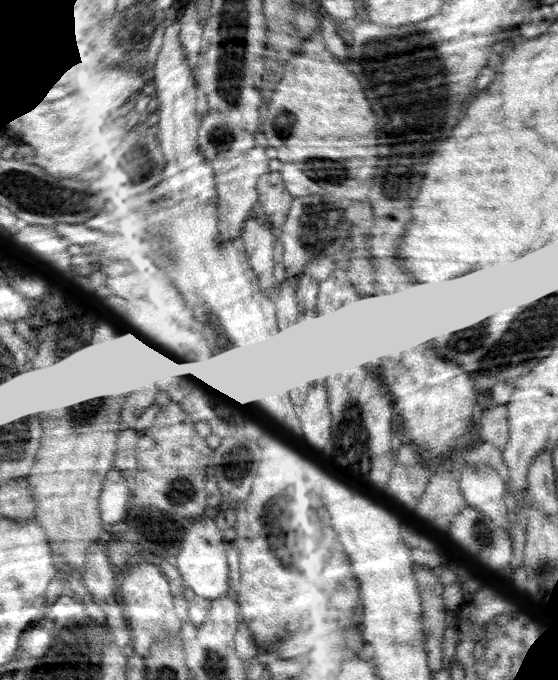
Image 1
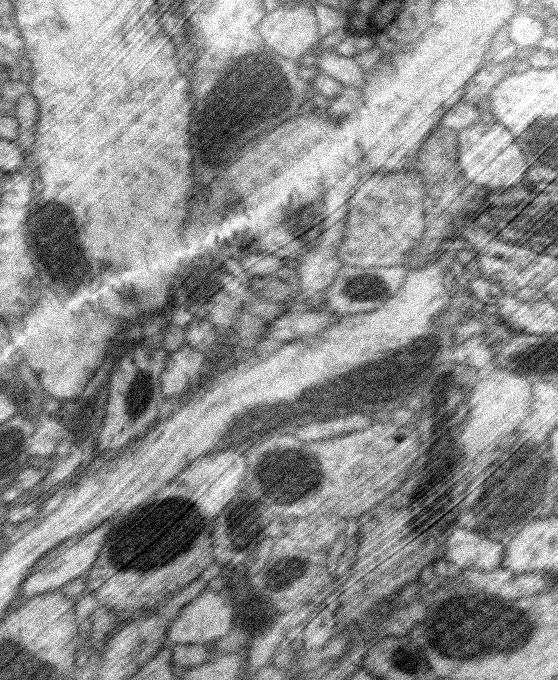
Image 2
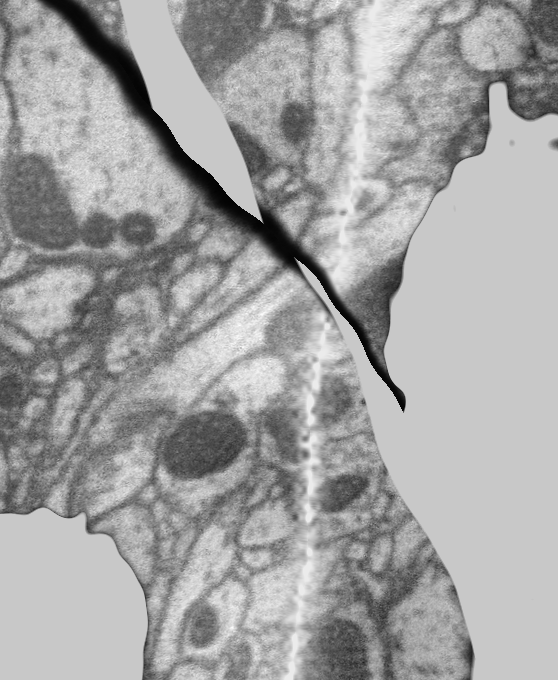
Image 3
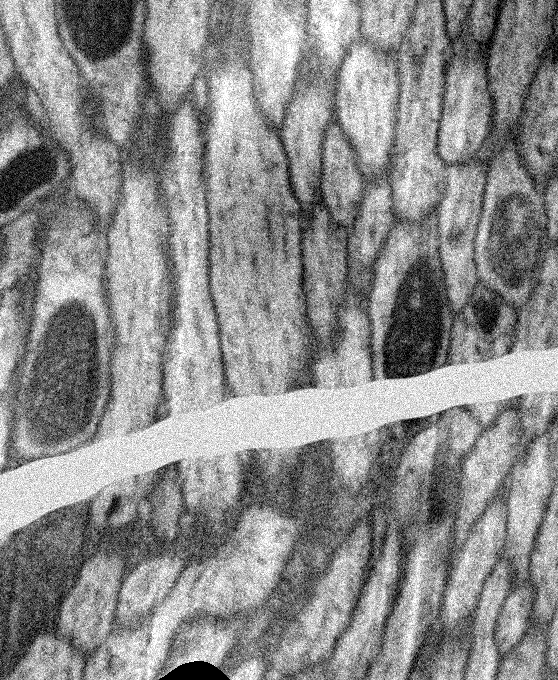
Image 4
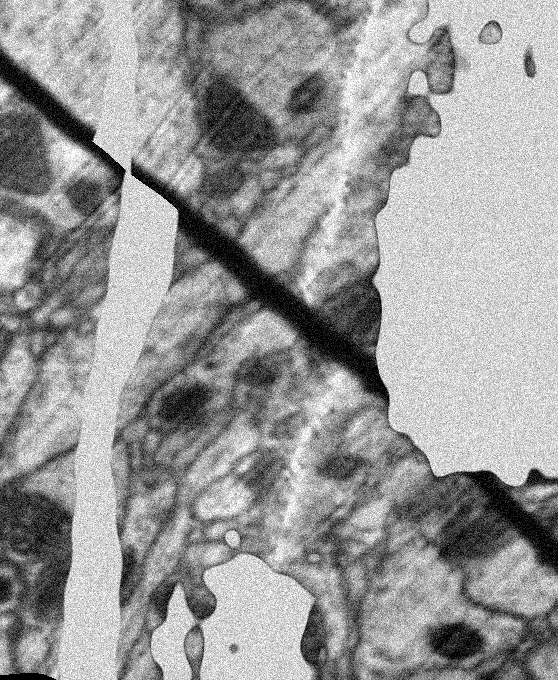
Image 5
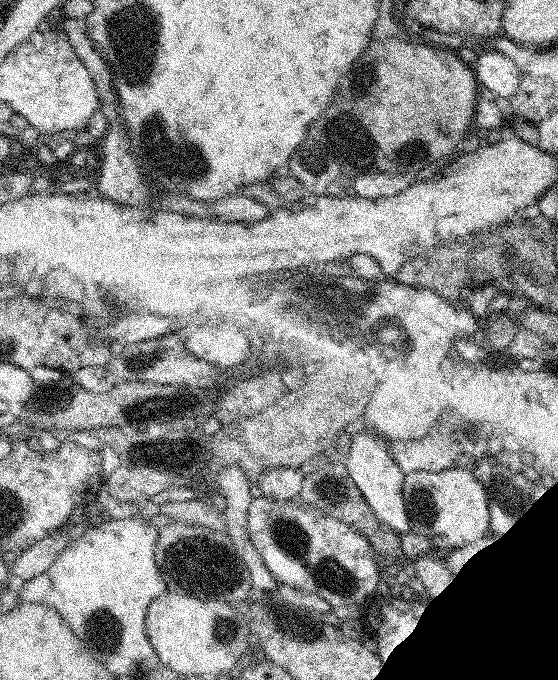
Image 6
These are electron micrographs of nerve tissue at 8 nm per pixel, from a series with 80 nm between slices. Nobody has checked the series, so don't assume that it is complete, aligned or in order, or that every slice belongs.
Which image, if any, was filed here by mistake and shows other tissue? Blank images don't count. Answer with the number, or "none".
4

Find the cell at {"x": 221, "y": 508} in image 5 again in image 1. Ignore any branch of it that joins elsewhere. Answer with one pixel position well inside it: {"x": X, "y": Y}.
{"x": 200, "y": 561}

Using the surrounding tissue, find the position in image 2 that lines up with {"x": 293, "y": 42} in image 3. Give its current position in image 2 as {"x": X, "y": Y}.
{"x": 318, "y": 127}

